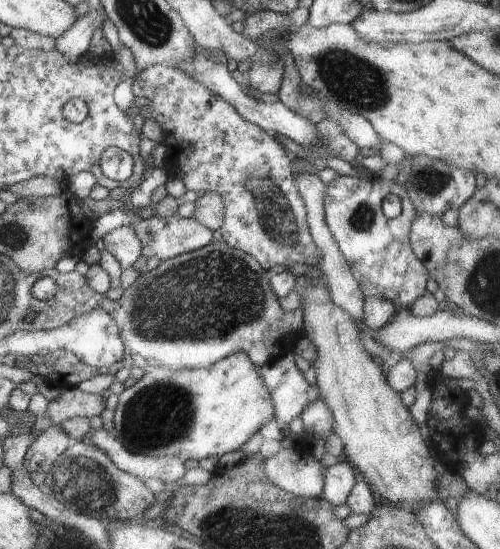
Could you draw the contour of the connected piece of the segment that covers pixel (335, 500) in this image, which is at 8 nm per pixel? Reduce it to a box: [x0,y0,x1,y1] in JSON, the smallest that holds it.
[323,457,356,507]

